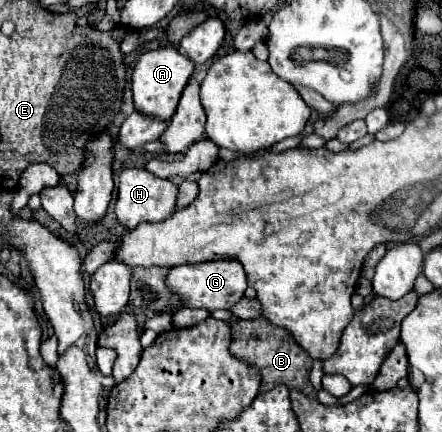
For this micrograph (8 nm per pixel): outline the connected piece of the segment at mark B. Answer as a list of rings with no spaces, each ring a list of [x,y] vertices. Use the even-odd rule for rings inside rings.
[[[258,316],[252,320],[236,320],[230,322],[232,328],[232,344],[230,344],[230,352],[236,358],[244,358],[250,364],[258,366],[260,374],[262,374],[262,386],[260,392],[270,390],[278,384],[288,386],[290,390],[302,390],[304,394],[310,394],[314,388],[308,380],[310,368],[312,368],[312,358],[308,358],[308,354],[304,354],[304,350],[300,350],[300,346],[296,346],[296,342],[292,342],[292,336],[280,328],[280,326],[272,326],[266,318]]]

